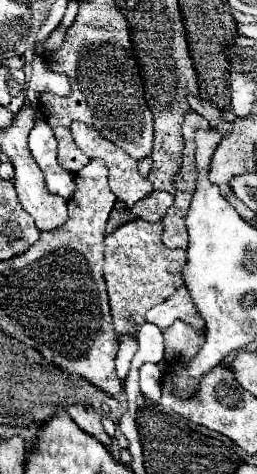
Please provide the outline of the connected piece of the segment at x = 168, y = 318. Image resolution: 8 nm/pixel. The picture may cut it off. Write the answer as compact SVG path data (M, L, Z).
M179 287L167 301L149 309L147 315L145 315L145 321L157 325L161 331L165 331L175 319L189 323L195 331L201 333L201 327L203 327L201 317L191 307L191 299L189 299L189 293L185 291L185 287Z

